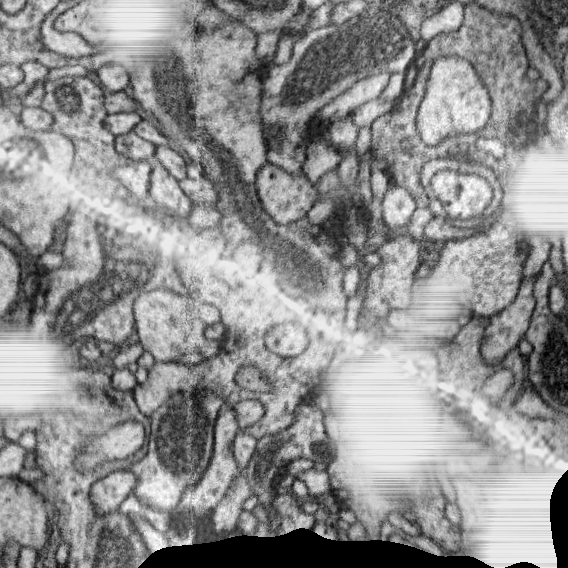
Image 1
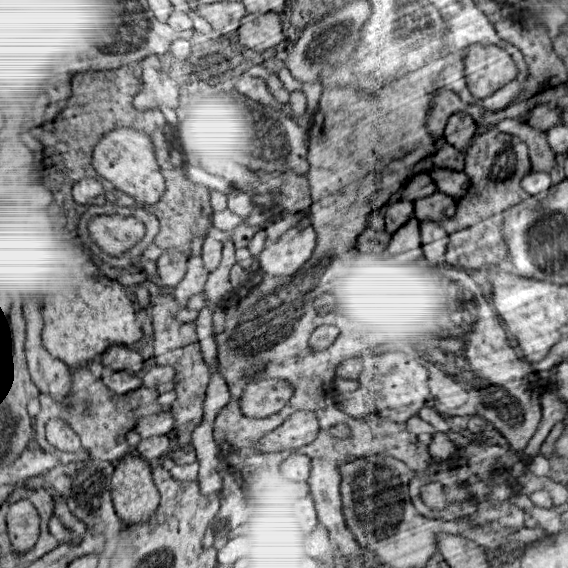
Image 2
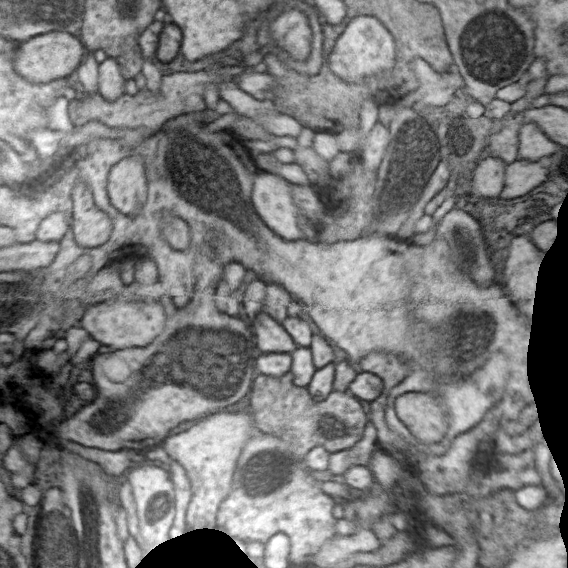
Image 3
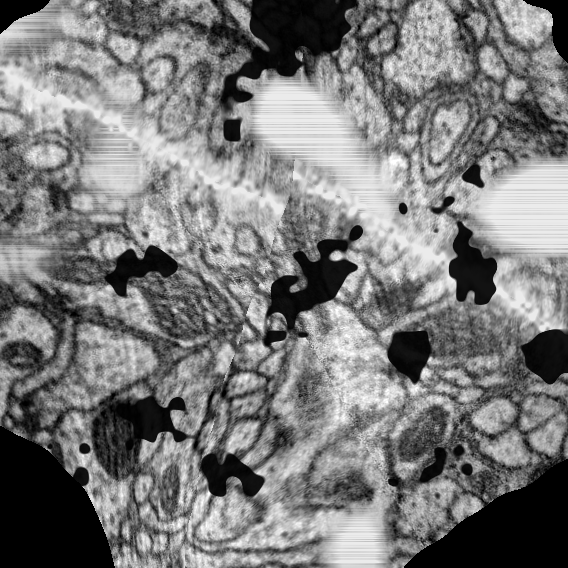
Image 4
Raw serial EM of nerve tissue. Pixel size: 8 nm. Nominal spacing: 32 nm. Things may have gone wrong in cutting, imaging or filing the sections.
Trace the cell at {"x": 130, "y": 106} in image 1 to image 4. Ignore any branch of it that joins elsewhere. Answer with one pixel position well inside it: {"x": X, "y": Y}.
{"x": 241, "y": 406}

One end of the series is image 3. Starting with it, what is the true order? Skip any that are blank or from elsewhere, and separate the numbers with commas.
3, 2, 4, 1

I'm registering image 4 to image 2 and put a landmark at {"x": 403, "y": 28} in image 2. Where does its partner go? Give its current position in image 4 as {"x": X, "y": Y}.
{"x": 350, "y": 472}

